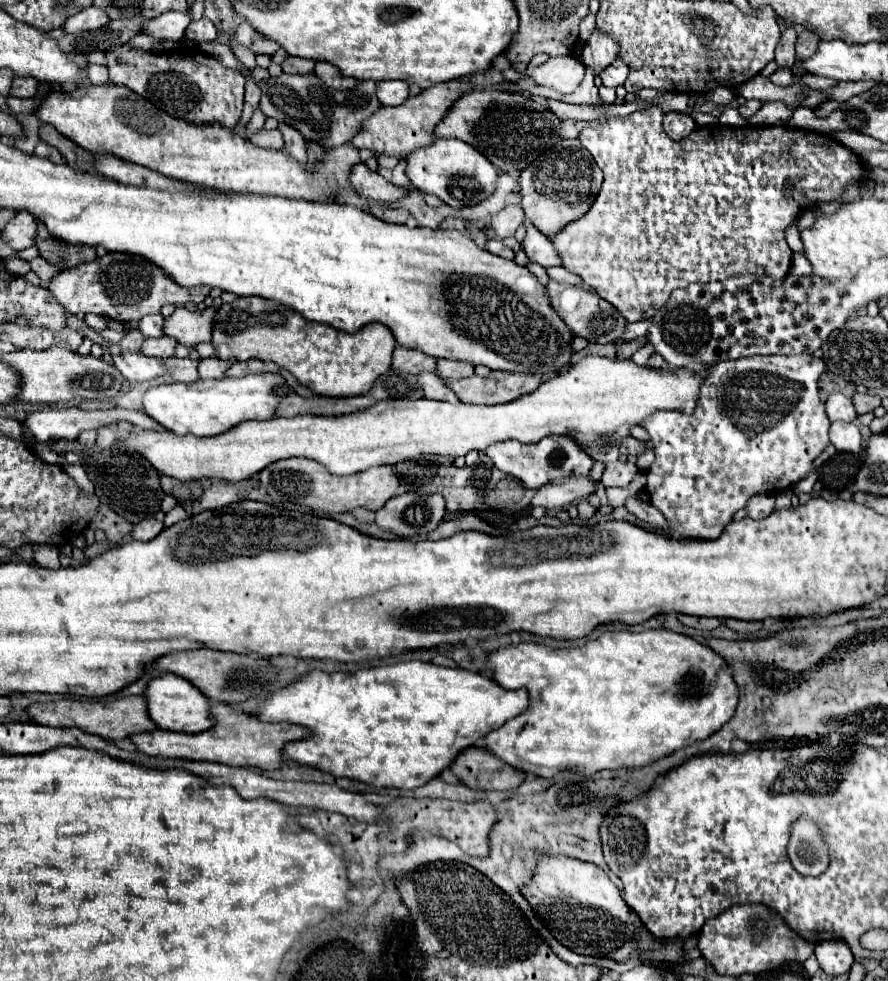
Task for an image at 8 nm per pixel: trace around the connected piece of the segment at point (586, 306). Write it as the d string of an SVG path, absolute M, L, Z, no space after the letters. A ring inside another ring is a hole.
M550 281L546 289L548 289L552 309L572 329L574 337L584 337L588 343L620 343L620 335L622 335L626 321L610 303L606 303L596 293L586 291L578 285L564 285L564 283Z

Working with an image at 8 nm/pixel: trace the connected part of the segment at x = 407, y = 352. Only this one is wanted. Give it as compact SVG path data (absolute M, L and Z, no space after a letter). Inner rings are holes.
M396 347L394 355L392 355L392 369L394 371L404 371L404 373L434 373L436 371L436 361L420 351L414 349L404 349L404 347Z

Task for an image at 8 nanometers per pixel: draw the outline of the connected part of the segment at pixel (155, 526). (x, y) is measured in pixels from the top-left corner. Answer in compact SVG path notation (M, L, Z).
M144 519L144 521L140 521L140 523L134 527L132 537L134 537L136 541L150 541L150 539L154 539L158 533L162 533L162 529L164 529L164 523L156 521L156 519Z

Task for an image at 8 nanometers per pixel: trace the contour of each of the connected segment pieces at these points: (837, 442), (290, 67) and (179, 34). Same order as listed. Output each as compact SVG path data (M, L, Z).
M834 421L830 425L830 443L842 453L858 455L862 451L862 439L860 439L858 425L844 423L844 421Z
M288 55L282 63L282 71L286 71L286 73L312 73L314 71L314 61Z
M170 11L164 13L160 17L154 17L146 27L144 33L156 37L156 39L172 39L172 41L180 41L184 37L186 27L190 25L192 15L190 11L180 13L180 11Z

